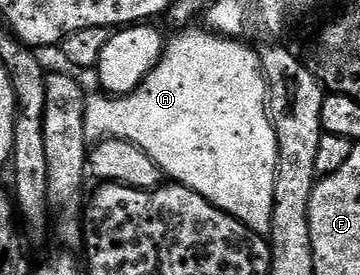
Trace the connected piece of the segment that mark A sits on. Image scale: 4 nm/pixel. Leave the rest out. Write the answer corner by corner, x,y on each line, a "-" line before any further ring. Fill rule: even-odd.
185,30
181,37
178,40
169,40
167,47
161,57
161,60
155,65
153,69
147,75
145,75
145,80
141,83
140,86
134,92
128,92
125,96
114,96
112,94
100,94
101,96
93,96
90,95
88,97
86,106
85,106
85,134
86,137
90,141
93,142
104,142
110,138
115,140
126,140
127,142
131,142
135,146
139,146
139,150
143,150
154,162
161,167
162,173
170,181
179,183
183,185
185,188
190,188
191,190
195,190
202,196
203,198
207,198
207,202
211,202
217,207
219,210
223,210
229,216
234,216
236,220
239,222
243,222
245,225
250,228
253,232
260,232
262,234
269,232
269,227
271,226
271,214
273,213
273,203
275,202
275,178
277,177
277,135
275,134
275,130
273,129
273,118
269,115
269,106
267,103
267,85
265,82
265,73
261,71
261,57
258,55
256,51
252,52
251,49
248,48
247,45
241,44
240,39
230,38
227,36
220,35
212,30
204,30
205,32
189,32
193,30

